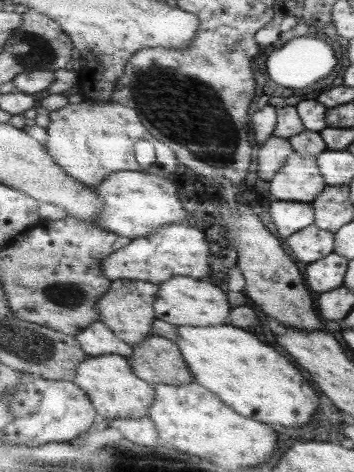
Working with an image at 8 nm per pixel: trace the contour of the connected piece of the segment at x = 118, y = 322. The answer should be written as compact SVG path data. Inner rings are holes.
M120 279L114 281L110 291L102 297L98 303L97 312L101 313L102 322L105 322L118 334L122 340L132 345L142 343L144 339L154 334L154 323L158 322L156 312L158 295L162 292L162 286L154 281L136 279Z

